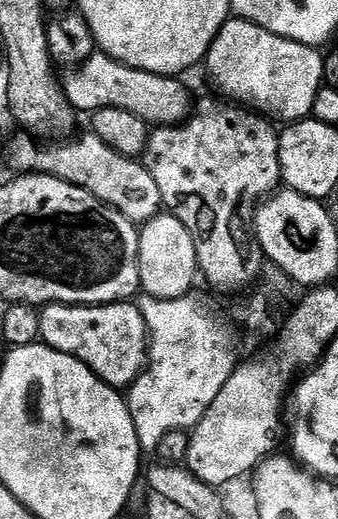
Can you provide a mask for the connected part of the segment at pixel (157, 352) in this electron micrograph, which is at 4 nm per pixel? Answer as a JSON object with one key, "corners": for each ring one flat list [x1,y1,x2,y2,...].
{"corners":[[143,295,137,301,148,333,148,359,138,379,130,385,125,402,136,426,138,445,146,454,150,454,165,436,181,428,193,430,239,365,234,360,230,336,214,324,211,309,206,309,205,302,197,300,196,296,156,300]]}

